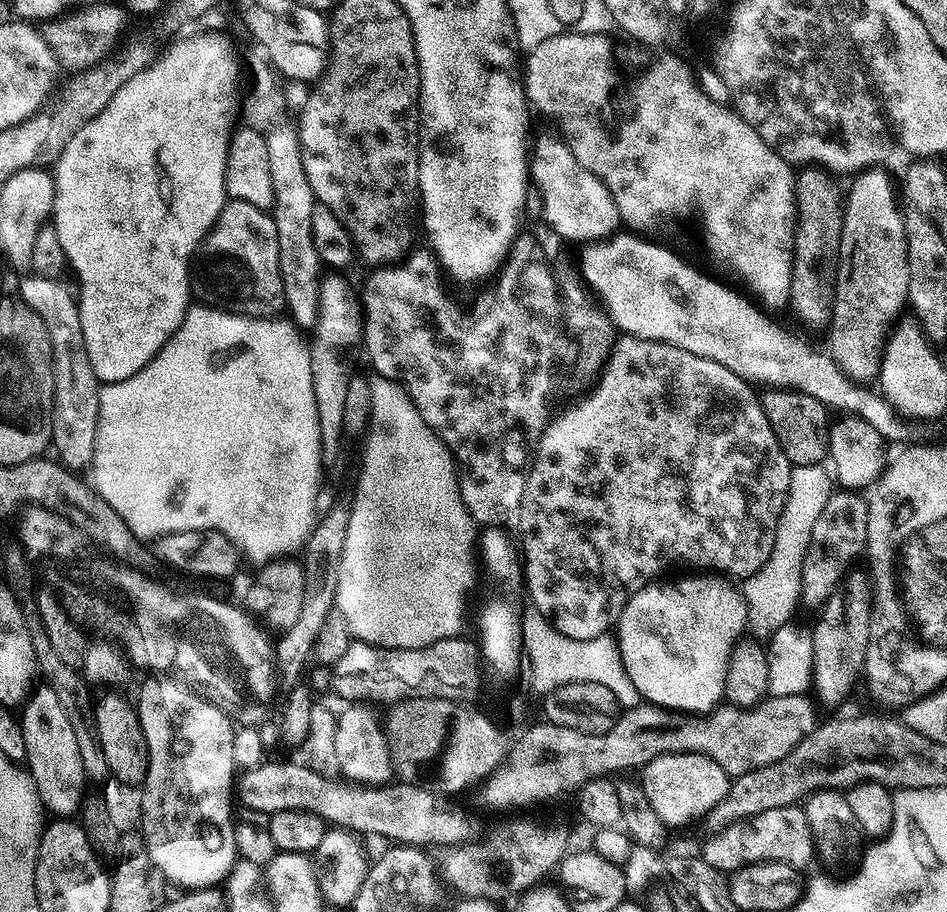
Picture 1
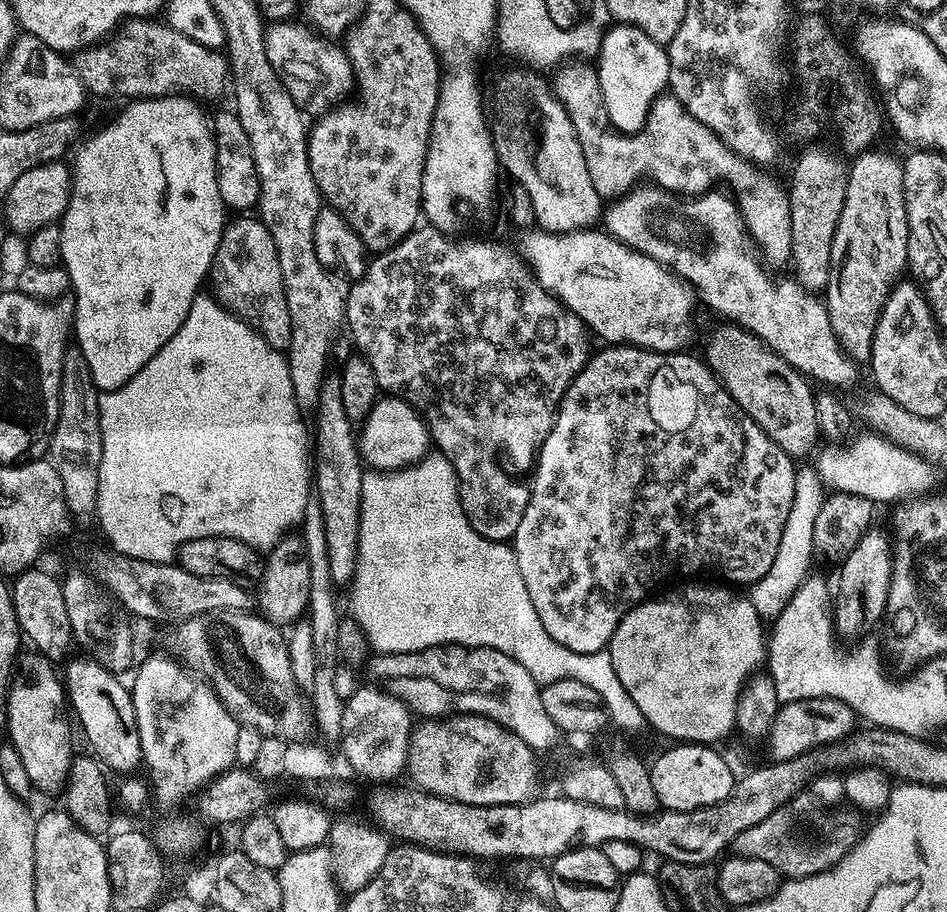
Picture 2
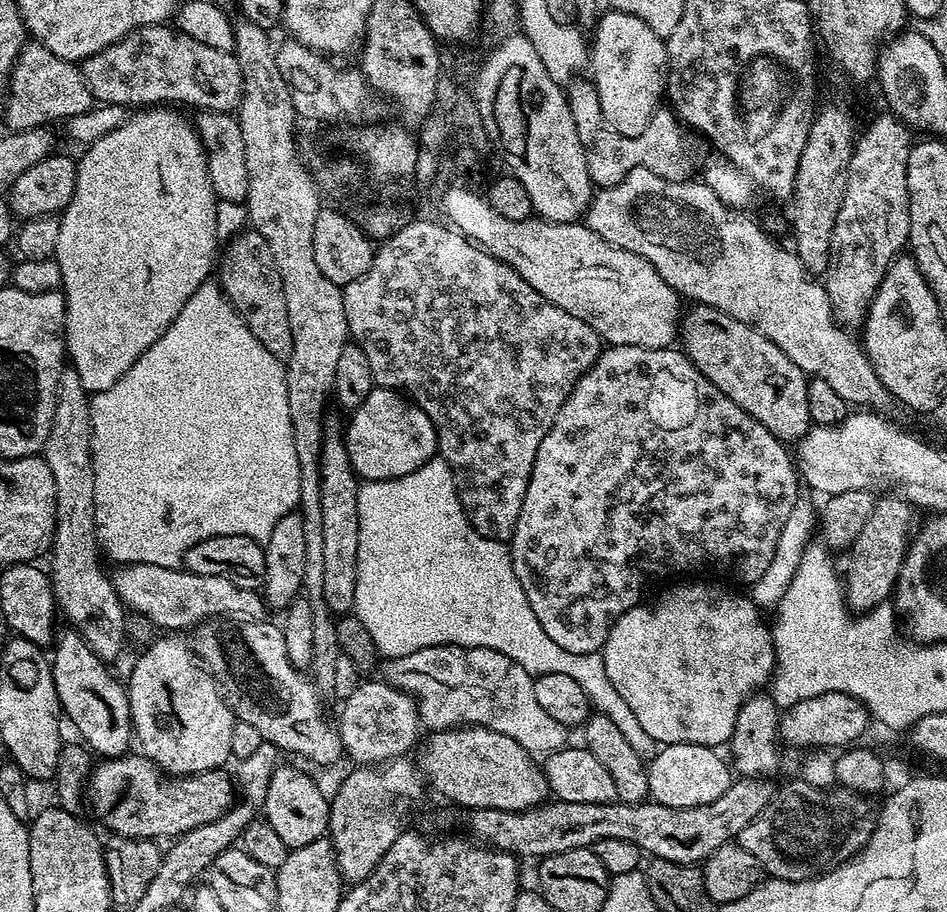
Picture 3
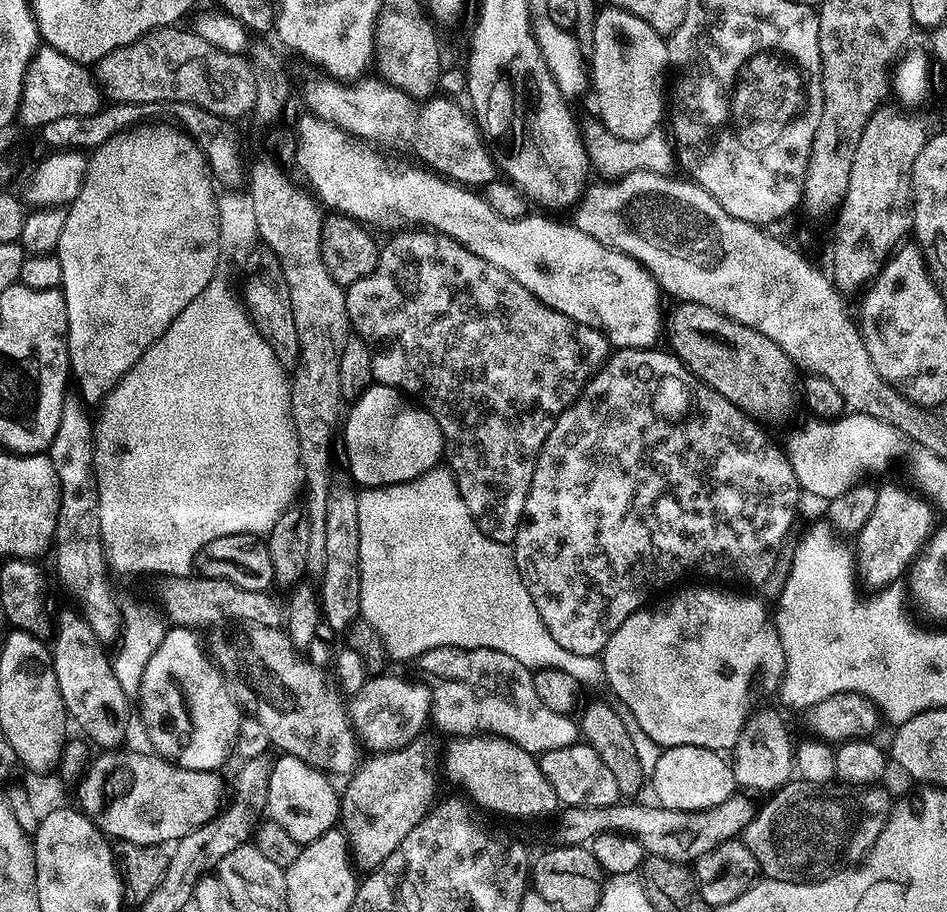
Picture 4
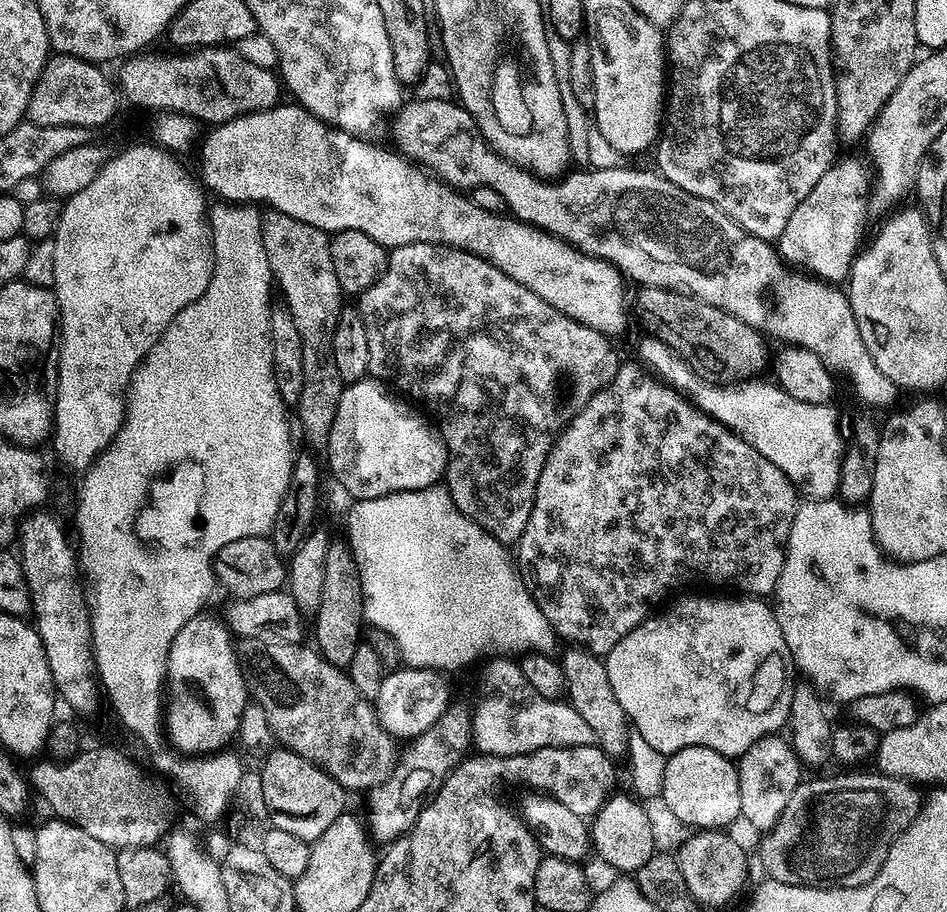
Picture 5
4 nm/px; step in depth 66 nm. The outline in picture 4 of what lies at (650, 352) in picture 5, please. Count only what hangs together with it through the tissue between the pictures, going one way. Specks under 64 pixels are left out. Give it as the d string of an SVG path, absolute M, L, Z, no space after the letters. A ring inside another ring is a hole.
M861 412L841 415L835 419L809 418L801 428L796 428L788 436L786 455L794 474L798 478L801 489L812 496L817 496L821 502L838 498L863 476L864 468L868 472L880 472L896 456L896 440L898 433L894 426L882 422L878 418L870 418Z

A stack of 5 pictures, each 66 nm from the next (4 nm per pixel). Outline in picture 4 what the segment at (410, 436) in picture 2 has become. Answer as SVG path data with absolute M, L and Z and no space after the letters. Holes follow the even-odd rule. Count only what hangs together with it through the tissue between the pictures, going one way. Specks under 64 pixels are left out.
M373 382L351 404L352 409L347 409L342 420L342 440L344 436L344 460L353 485L360 484L361 489L385 488L410 482L441 463L446 449L438 422L405 399L399 388Z

